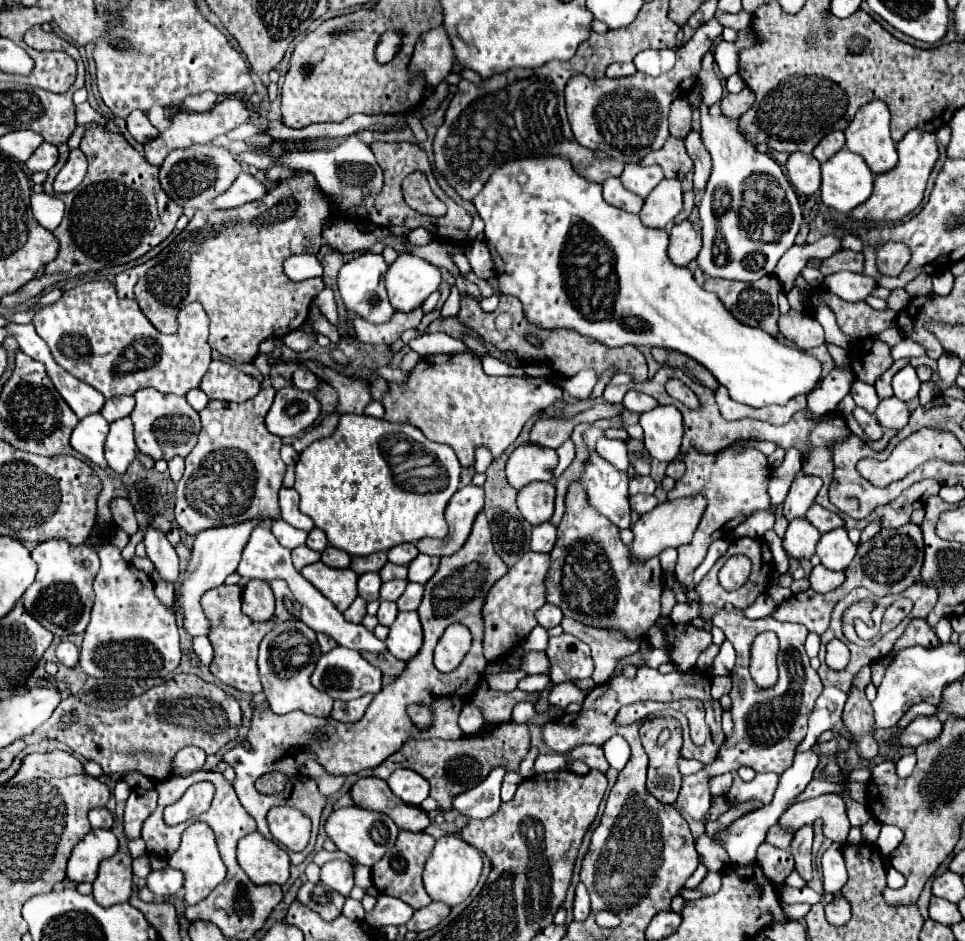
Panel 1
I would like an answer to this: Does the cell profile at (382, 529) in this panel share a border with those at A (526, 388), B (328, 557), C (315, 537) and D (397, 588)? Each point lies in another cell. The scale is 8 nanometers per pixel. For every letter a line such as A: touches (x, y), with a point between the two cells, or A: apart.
A: touches (427, 437)
B: touches (340, 549)
C: touches (324, 532)
D: apart

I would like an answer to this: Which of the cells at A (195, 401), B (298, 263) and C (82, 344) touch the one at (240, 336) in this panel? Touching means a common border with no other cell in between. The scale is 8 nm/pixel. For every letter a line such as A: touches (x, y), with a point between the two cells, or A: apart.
A: apart
B: touches (290, 277)
C: touches (177, 315)

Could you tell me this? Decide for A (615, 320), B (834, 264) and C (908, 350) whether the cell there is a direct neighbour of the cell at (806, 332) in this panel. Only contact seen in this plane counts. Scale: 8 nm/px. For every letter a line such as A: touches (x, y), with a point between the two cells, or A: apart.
A: touches (799, 348)
B: apart
C: apart

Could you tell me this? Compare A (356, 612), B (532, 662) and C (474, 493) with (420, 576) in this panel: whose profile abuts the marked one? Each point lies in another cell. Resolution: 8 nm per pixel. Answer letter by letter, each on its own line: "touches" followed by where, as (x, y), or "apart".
A: apart
B: apart
C: touches (430, 554)

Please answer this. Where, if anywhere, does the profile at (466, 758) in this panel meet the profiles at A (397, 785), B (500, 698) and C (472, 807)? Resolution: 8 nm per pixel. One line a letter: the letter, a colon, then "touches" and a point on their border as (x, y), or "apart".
A: touches (417, 773)
B: touches (499, 722)
C: touches (478, 783)

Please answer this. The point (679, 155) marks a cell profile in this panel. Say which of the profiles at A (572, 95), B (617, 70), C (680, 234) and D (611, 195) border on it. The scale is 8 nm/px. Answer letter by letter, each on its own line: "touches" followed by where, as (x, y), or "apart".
A: touches (654, 149)
B: apart
C: apart
D: apart

